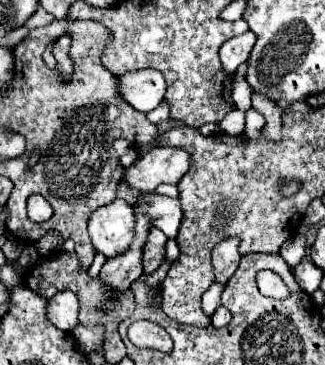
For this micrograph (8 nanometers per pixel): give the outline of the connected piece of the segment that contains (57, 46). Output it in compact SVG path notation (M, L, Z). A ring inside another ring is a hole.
M64 33L64 35L54 43L54 49L52 49L52 53L54 53L56 61L58 61L58 67L66 67L64 55L68 53L68 47L70 47L70 37Z

